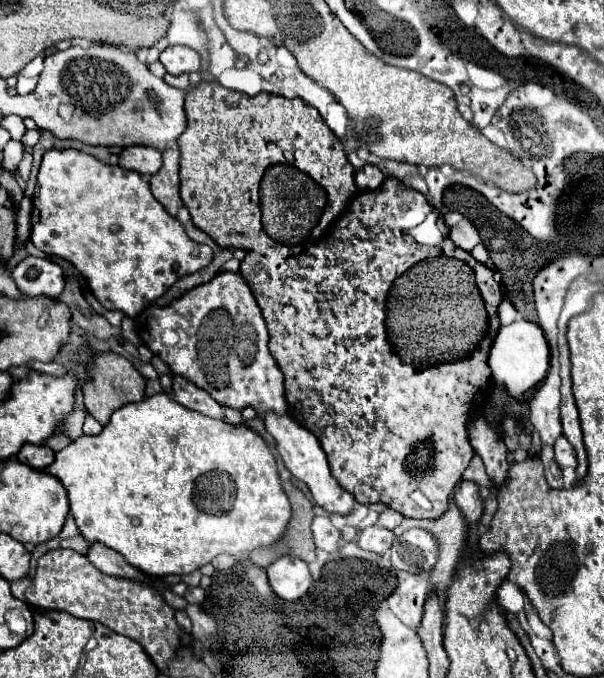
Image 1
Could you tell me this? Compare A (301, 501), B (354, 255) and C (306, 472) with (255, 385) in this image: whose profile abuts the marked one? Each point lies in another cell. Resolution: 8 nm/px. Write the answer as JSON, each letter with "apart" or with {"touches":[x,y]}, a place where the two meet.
{"A":"apart","B":{"touches":[267,339]},"C":{"touches":[275,414]}}

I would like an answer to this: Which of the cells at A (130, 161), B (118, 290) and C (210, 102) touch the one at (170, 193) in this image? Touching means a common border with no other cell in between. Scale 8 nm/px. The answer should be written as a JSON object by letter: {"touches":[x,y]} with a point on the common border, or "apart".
{"A":{"touches":[159,168]},"B":{"touches":[158,200]},"C":{"touches":[179,174]}}

